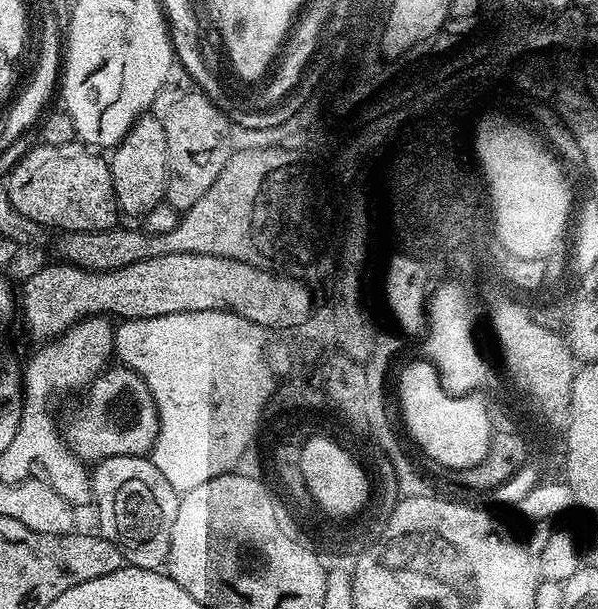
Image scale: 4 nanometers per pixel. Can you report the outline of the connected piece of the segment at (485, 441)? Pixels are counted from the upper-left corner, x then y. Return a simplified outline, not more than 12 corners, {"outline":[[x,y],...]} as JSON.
{"outline":[[439,372],[405,374],[411,438],[432,462],[486,460],[487,401],[446,393]]}

